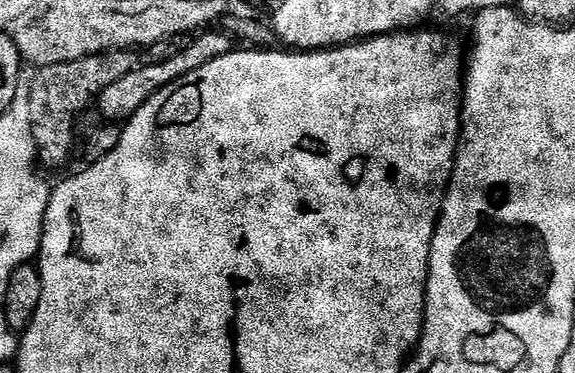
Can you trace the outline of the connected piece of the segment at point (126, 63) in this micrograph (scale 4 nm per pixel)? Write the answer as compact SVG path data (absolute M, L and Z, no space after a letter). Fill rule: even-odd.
M132 49L108 50L106 54L87 56L67 64L55 64L37 71L31 92L31 120L37 141L37 156L42 167L61 166L73 150L73 125L88 106L92 107L101 93L115 80L123 80L127 72L136 70L139 59Z

